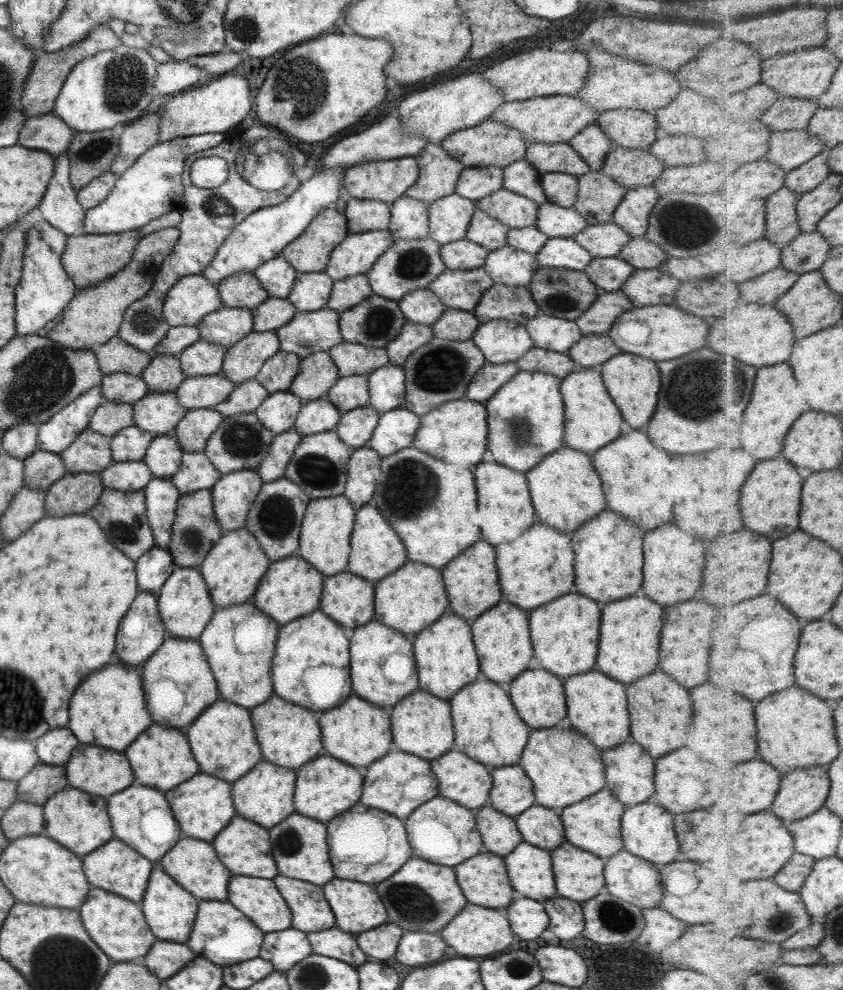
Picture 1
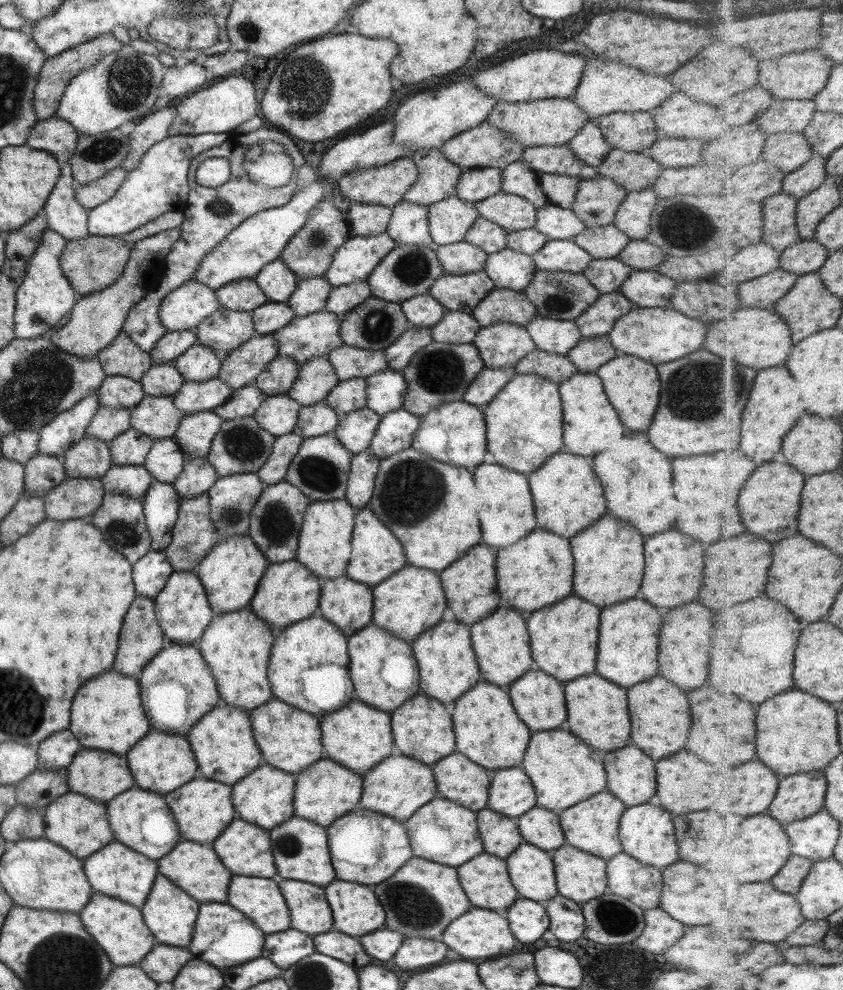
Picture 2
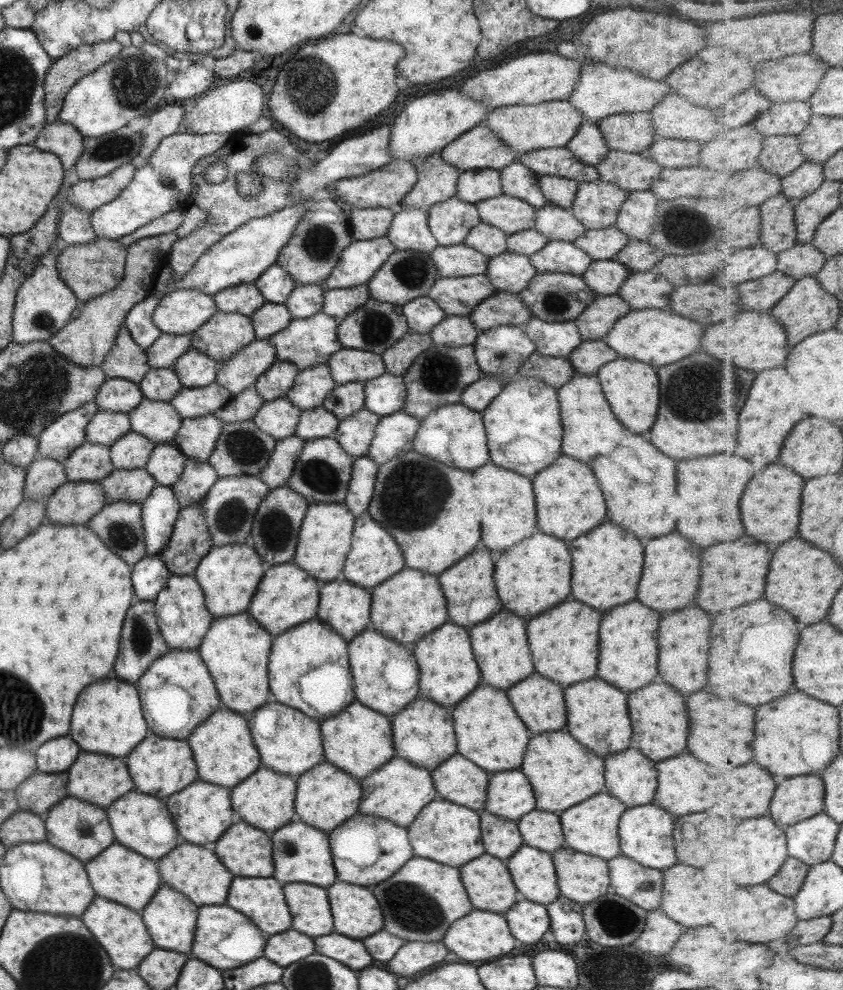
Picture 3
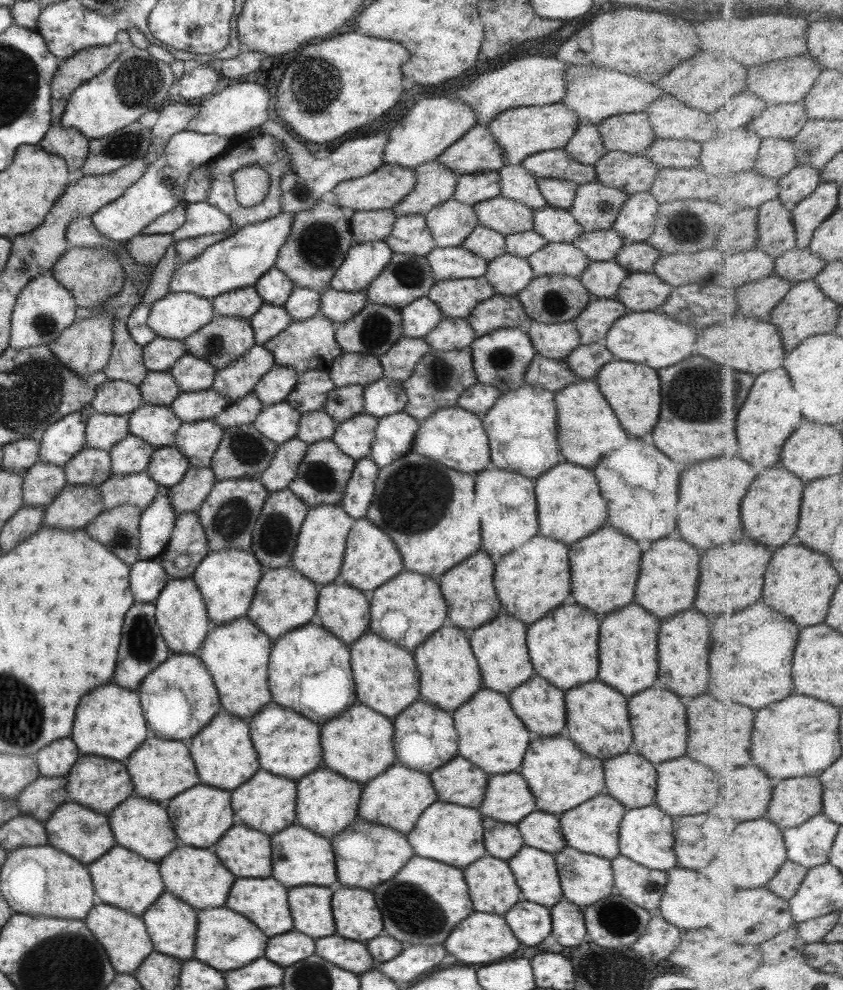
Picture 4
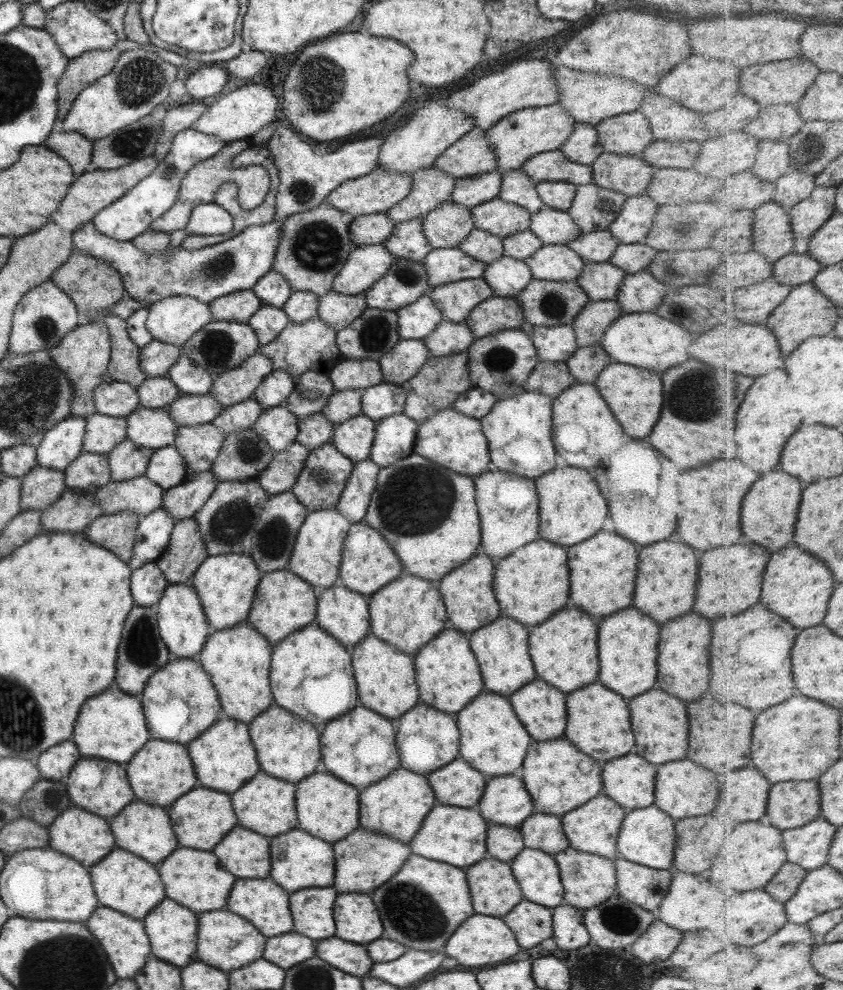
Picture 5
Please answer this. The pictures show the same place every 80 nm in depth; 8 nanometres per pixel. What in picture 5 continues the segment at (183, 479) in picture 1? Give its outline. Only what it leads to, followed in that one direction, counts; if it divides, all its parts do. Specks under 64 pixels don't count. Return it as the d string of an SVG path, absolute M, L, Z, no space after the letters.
M210 471L188 472L185 481L164 491L160 507L174 523L192 518L205 504L217 483Z

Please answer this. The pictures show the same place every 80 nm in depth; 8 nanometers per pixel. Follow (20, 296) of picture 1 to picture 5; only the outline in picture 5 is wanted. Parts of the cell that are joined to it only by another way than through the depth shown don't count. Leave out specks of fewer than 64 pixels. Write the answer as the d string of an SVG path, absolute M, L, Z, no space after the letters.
M50 280L25 293L16 304L8 340L8 352L27 354L38 350L51 350L61 339L81 323L73 301Z

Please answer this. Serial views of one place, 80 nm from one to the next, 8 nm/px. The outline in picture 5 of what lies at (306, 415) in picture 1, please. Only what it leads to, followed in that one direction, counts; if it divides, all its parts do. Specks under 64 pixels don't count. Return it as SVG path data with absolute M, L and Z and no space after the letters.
M320 413L298 420L296 442L309 452L325 443L330 443L334 425Z

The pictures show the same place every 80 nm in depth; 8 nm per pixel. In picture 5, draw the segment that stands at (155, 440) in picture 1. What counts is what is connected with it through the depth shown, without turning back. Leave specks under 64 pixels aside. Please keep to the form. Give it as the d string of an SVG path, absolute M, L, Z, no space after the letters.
M171 445L152 451L144 477L166 491L183 482L187 473L183 458Z

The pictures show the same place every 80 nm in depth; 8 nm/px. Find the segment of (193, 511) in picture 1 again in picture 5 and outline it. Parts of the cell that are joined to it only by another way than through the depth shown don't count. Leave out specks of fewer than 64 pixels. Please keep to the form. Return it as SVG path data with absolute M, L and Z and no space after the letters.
M183 518L174 523L170 533L169 542L163 554L154 562L154 565L164 574L164 579L168 584L188 583L197 567L208 557L203 546L203 539L199 535L197 523L193 518Z

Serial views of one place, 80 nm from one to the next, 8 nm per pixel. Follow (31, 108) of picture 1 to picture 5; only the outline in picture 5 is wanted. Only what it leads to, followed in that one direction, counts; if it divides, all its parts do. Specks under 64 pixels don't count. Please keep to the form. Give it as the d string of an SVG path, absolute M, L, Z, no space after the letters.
M114 46L109 50L91 50L68 60L65 72L58 78L58 109L51 133L61 131L63 119L70 111L74 98L90 83L109 74L119 56L120 51Z

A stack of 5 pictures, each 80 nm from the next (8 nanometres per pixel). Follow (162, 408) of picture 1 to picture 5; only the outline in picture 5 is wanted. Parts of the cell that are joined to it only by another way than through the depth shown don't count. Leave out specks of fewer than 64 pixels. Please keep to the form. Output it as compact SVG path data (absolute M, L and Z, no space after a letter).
M139 407L125 421L126 438L137 446L154 450L174 444L177 425L167 410Z

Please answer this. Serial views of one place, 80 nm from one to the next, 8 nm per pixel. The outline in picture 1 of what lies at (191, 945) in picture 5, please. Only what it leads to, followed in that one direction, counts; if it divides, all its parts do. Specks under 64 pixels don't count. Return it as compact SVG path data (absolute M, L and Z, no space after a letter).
M156 862L149 874L149 881L147 881L147 887L139 906L144 920L151 934L155 936L156 941L183 944L189 938L193 918L197 915L198 902L197 898L194 898L189 892L181 890L181 887L167 874L163 874L163 869Z

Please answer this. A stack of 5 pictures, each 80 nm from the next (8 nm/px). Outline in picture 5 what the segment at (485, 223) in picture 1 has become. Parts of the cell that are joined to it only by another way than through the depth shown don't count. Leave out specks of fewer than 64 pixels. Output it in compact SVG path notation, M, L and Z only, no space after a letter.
M474 228L457 247L485 265L502 257L502 239L484 230Z

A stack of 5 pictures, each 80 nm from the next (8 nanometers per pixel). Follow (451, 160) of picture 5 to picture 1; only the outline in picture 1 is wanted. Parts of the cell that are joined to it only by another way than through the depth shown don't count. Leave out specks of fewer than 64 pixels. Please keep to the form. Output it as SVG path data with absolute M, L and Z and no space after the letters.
M490 118L480 122L477 126L449 134L441 141L440 146L463 167L495 166L500 169L510 162L523 159L526 149L526 144L517 130L503 126L500 122L495 122Z

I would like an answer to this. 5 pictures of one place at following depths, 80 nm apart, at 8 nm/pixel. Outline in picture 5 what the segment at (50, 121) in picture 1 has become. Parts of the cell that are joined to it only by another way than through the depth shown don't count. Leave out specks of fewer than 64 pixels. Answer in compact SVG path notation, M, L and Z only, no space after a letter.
M77 132L49 133L42 145L64 158L75 176L88 170L92 162L92 141Z

